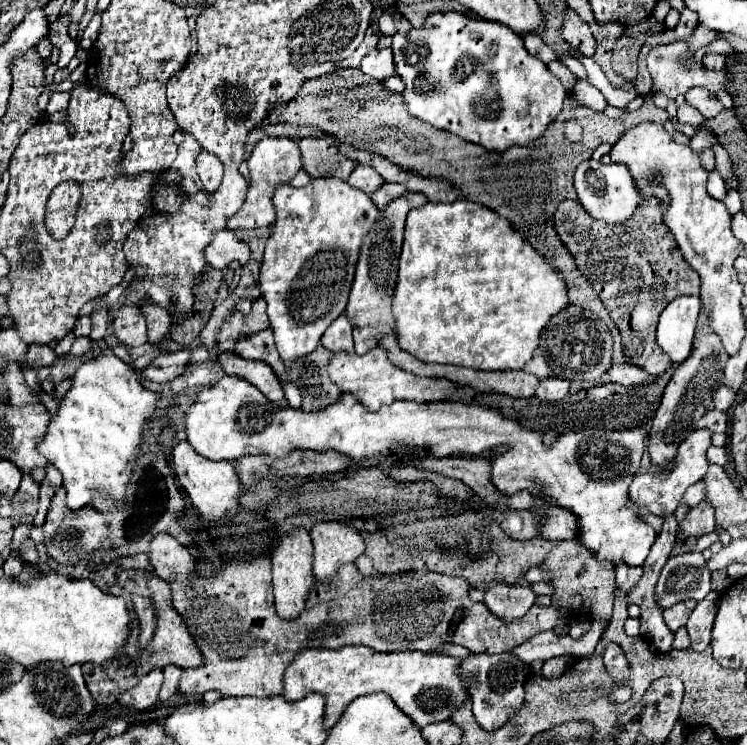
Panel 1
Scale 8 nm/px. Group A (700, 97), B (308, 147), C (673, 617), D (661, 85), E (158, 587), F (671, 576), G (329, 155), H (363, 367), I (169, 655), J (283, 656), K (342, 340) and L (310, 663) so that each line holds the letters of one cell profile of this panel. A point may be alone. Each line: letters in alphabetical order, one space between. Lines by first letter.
A
B G
C
D
E I
F
H
J
K
L

